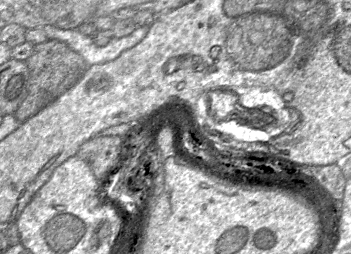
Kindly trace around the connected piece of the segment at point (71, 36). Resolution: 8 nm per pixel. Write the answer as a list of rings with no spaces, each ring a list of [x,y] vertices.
[[[50,24],[41,28],[49,39],[60,40],[79,53],[88,67],[116,59],[123,51],[139,43],[149,31],[149,25],[138,26],[128,36],[114,37],[105,46],[97,46],[92,36],[84,35],[77,29],[61,29]]]

